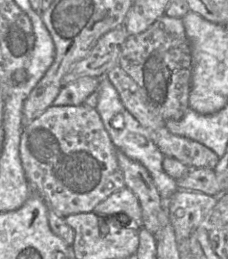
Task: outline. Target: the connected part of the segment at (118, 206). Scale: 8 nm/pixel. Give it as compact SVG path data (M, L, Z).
M127 187L117 190L101 201L93 212L98 215L111 215L110 218L114 217L115 220L121 222L127 219L128 223L122 224L125 227L134 227L139 230L143 228L142 211L138 198Z

